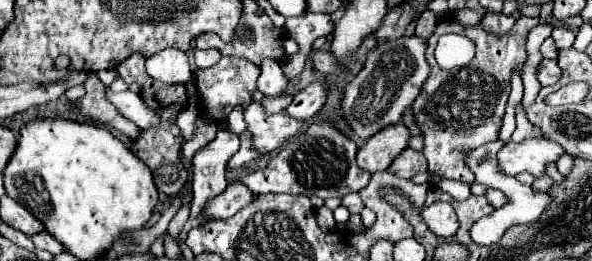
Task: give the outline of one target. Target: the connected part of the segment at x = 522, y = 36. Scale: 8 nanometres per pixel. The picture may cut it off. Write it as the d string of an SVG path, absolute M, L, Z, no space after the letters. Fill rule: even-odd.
M521 16L511 28L511 32L501 38L487 34L481 28L481 24L475 28L463 28L453 20L443 20L437 24L433 36L427 42L427 64L431 66L431 74L421 88L419 98L413 102L413 112L417 118L419 130L425 134L423 153L431 172L437 172L445 178L461 180L465 184L473 184L473 174L463 168L463 152L499 138L501 122L505 116L505 104L511 92L511 84L509 84L511 72L525 64L527 34L537 24L539 24L539 18ZM449 32L471 38L475 42L477 52L475 52L475 58L465 68L447 72L437 66L433 50L437 46L439 36Z

